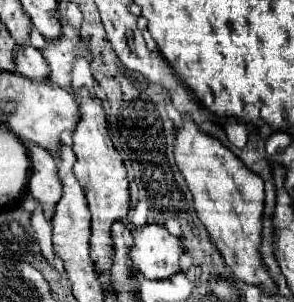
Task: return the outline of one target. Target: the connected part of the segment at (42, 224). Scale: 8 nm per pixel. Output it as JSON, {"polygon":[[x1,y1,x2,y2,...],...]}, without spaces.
{"polygon":[[36,203,36,211,34,211,34,215,32,215,32,229,34,229,34,233,36,233,36,237,38,237,38,243,40,243,40,247,42,247,42,255,48,259,48,263,50,265,56,265,56,269,58,271,64,271,62,269,62,265,60,265,60,261,56,259,56,255,54,255,54,251,52,251,52,241,50,241,50,221,44,217,44,213,42,213,42,207]]}

